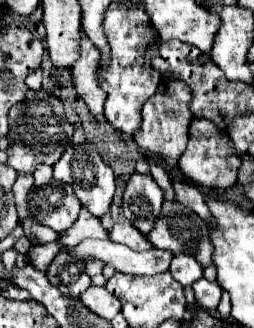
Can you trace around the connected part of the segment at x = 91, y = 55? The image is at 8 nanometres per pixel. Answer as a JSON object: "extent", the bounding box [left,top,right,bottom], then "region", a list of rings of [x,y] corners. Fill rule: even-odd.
{"extent":[71,35,107,117],"region":[[[83,35],[81,39],[81,57],[71,67],[73,83],[81,99],[87,103],[93,117],[103,115],[103,105],[107,99],[107,93],[99,89],[97,83],[97,71],[99,71],[99,51],[93,47],[93,43]]]}

